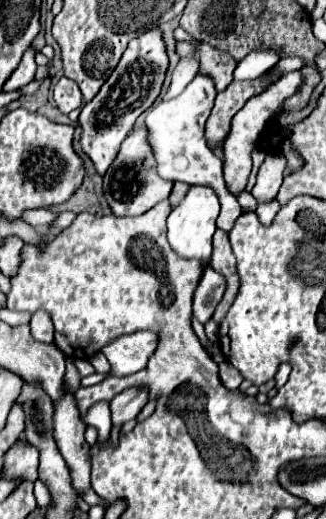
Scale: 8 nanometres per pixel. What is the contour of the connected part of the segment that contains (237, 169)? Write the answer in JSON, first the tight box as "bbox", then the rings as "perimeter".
{"bbox":[224,71,302,197],"perimeter":[[[292,71],[292,73],[286,73],[282,75],[274,85],[270,85],[264,93],[252,97],[232,119],[232,131],[230,131],[230,137],[226,139],[224,143],[224,179],[226,179],[226,187],[230,187],[230,193],[234,197],[238,197],[244,187],[246,187],[246,181],[248,181],[248,175],[250,175],[250,167],[252,167],[252,159],[250,159],[250,153],[256,145],[256,139],[258,135],[262,133],[262,129],[266,127],[266,123],[270,119],[274,119],[282,107],[284,107],[284,101],[290,99],[292,95],[298,93],[298,89],[302,87],[302,73],[300,71]]]}

